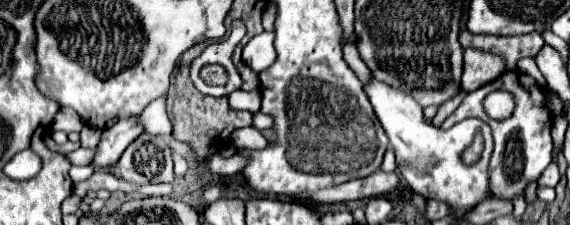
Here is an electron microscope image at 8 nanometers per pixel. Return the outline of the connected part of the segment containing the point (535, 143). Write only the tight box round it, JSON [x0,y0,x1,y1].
[442,71,552,199]

